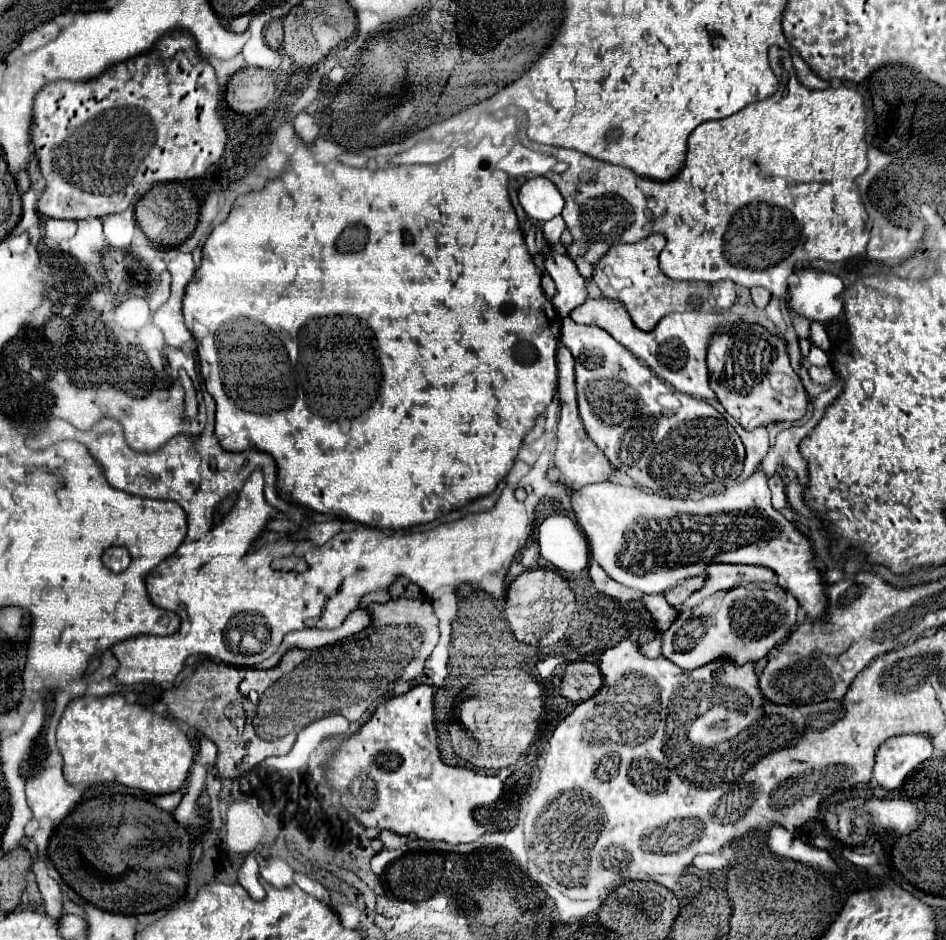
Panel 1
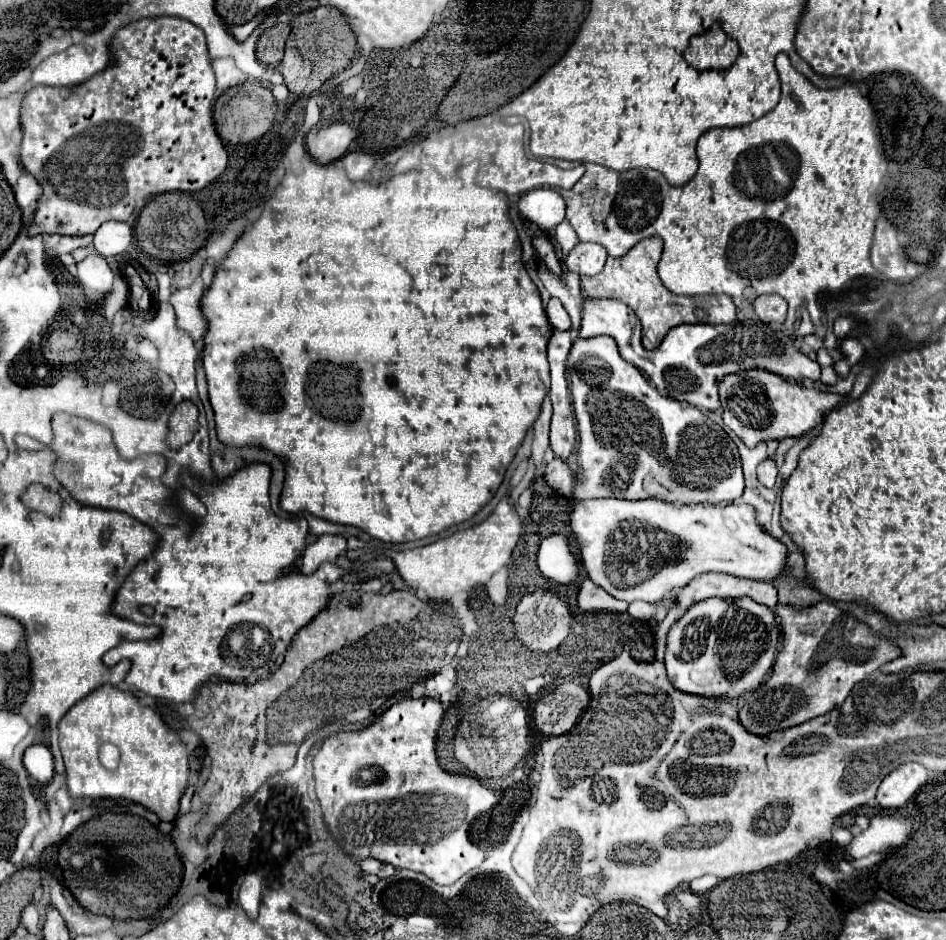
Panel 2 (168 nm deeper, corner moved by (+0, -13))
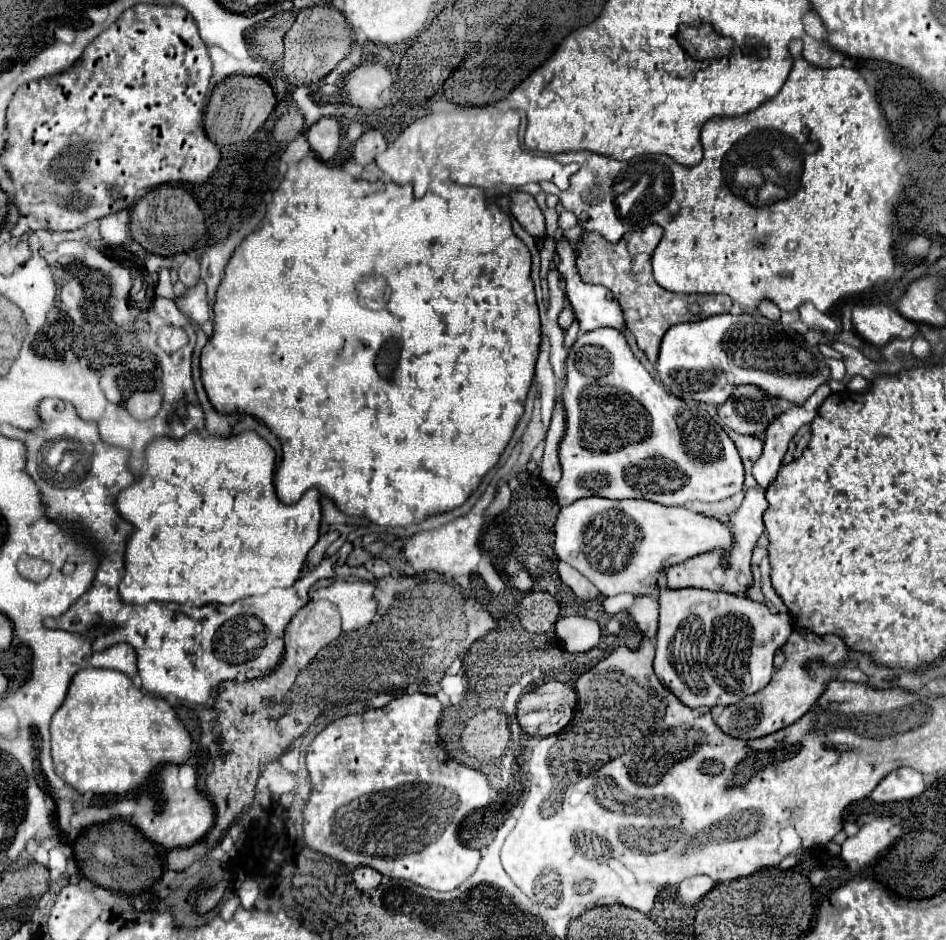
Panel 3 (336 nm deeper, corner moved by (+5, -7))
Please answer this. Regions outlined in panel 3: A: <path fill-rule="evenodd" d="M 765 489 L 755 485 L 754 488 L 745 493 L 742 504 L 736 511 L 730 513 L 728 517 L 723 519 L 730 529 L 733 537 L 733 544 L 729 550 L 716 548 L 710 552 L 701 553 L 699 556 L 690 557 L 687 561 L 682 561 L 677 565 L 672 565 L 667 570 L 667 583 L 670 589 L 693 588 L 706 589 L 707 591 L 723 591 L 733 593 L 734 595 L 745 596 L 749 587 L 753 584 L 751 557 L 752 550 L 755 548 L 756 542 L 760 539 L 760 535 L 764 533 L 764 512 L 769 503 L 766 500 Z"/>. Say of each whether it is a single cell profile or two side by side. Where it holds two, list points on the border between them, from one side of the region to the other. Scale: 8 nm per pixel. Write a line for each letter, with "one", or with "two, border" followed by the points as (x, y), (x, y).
A: one

